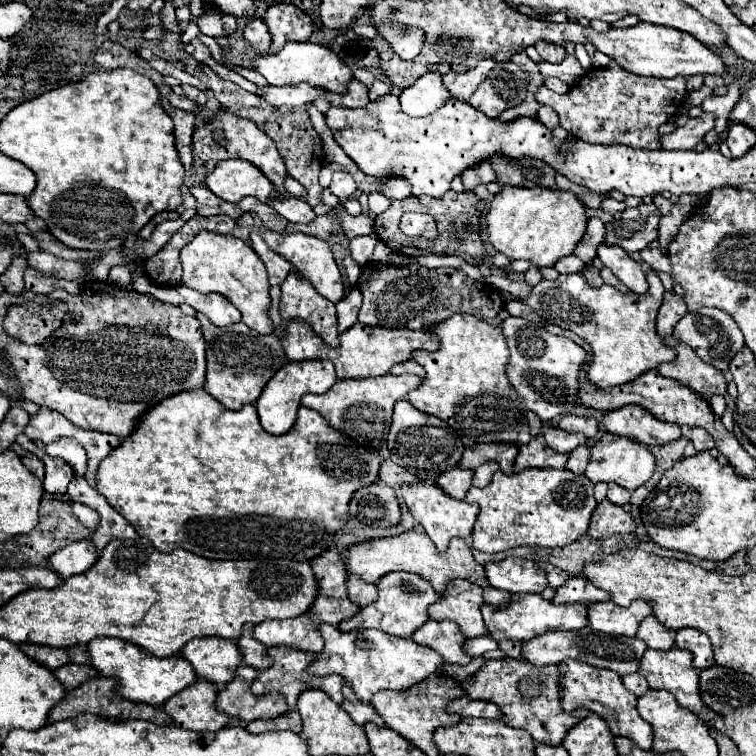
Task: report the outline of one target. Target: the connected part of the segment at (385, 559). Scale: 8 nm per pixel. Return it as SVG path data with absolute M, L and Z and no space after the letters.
M405 532L405 534L399 534L395 538L363 542L363 544L357 544L357 546L349 548L349 552L347 552L347 570L349 570L349 576L357 574L365 582L373 582L373 584L377 584L385 574L395 572L395 570L411 572L411 574L417 574L417 576L429 580L433 584L433 588L437 592L441 592L441 594L445 592L445 588L447 588L447 584L451 580L463 578L463 580L469 580L469 582L483 588L485 604L503 606L511 598L507 592L495 590L495 588L489 586L487 576L485 576L485 568L483 568L483 564L475 562L469 540L461 540L461 538L453 538L447 552L443 552L443 554L437 552L435 544L431 542L431 538L427 538L427 534L419 534L419 532Z

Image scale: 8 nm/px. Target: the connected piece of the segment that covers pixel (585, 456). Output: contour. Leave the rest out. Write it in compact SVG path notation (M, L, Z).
M579 446L569 454L565 470L571 470L573 474L583 474L587 462L589 462L589 446Z

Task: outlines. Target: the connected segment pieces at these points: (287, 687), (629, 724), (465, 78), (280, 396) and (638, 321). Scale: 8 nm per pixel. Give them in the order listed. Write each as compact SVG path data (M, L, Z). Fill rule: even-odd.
M275 646L275 648L269 648L269 656L273 658L273 666L259 672L259 678L253 682L251 690L255 696L259 694L269 694L269 692L279 692L287 698L287 704L291 710L295 710L295 704L297 704L297 698L301 692L309 690L309 688L319 688L319 690L325 690L329 694L329 698L333 698L337 704L343 702L343 694L341 694L341 686L343 686L343 678L339 676L325 676L325 678L317 678L317 676L311 676L307 674L307 666L315 660L315 654L313 652L303 652L303 650L297 650L297 648L289 648L289 646Z
M565 660L563 664L559 664L559 700L565 712L573 712L577 708L589 708L609 724L615 736L625 736L633 740L641 750L651 750L653 728L639 716L637 696L623 686L621 676L615 674L613 670L593 668L579 660Z
M491 58L489 60L481 60L477 68L471 68L467 72L463 72L463 74L451 72L451 74L443 76L443 86L449 90L451 98L467 102L493 66L495 66L495 60L491 60Z
M301 360L301 362L287 362L273 378L271 382L267 382L267 386L263 388L259 400L257 400L257 412L259 412L259 420L261 426L271 432L271 434L285 434L291 430L291 426L295 424L297 418L297 410L301 406L301 396L307 392L313 394L323 394L327 392L333 384L335 384L337 376L335 376L335 368L331 360Z
M581 272L565 274L553 282L541 280L533 288L531 296L523 302L527 302L537 314L547 318L555 326L561 326L585 338L593 348L593 358L587 370L589 382L599 388L611 388L627 384L643 372L653 370L663 362L671 362L677 356L675 350L665 346L657 336L655 318L663 302L665 288L657 272L651 272L649 276L655 276L649 278L649 292L637 296L633 292L623 294L613 286L591 288Z

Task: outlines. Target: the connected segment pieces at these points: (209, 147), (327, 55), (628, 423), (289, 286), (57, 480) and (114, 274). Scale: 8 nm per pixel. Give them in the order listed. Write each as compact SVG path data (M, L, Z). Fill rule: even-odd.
M221 110L215 114L215 118L203 126L199 126L193 134L193 152L203 160L229 160L229 158L239 158L239 160L247 160L251 164L255 164L275 186L275 190L279 192L279 198L283 198L283 194L287 194L287 190L283 188L287 174L285 162L275 146L275 142L271 142L271 138L267 138L267 134L263 134L251 120L243 120L227 110Z
M287 42L281 48L281 52L275 56L271 56L271 54L257 56L253 70L261 72L271 86L287 86L287 84L307 82L315 88L339 92L339 94L345 92L349 80L353 80L351 68L347 64L343 64L335 52L331 52L329 48L325 48L321 44L311 44L311 42Z
M623 406L619 410L611 410L605 414L603 424L611 434L631 438L647 446L663 446L667 442L679 440L681 436L681 428L677 424L661 422L639 406Z
M295 274L287 276L287 280L281 284L279 314L281 330L285 330L287 322L301 320L307 322L323 342L329 346L339 346L335 304L319 296L307 280L297 278Z
M19 434L17 442L19 442L25 450L33 452L35 456L39 456L39 458L43 460L45 466L43 487L45 492L55 494L55 496L65 494L67 484L69 484L69 474L71 474L71 480L73 480L73 468L69 468L69 466L65 464L65 460L61 460L61 458L57 457L53 458L48 454L45 454L45 450L37 448L37 446L33 444L33 440L29 440L25 434Z
M127 266L111 268L111 272L109 272L109 282L111 284L115 284L119 288L129 288L129 280L131 280L131 274L129 274Z

